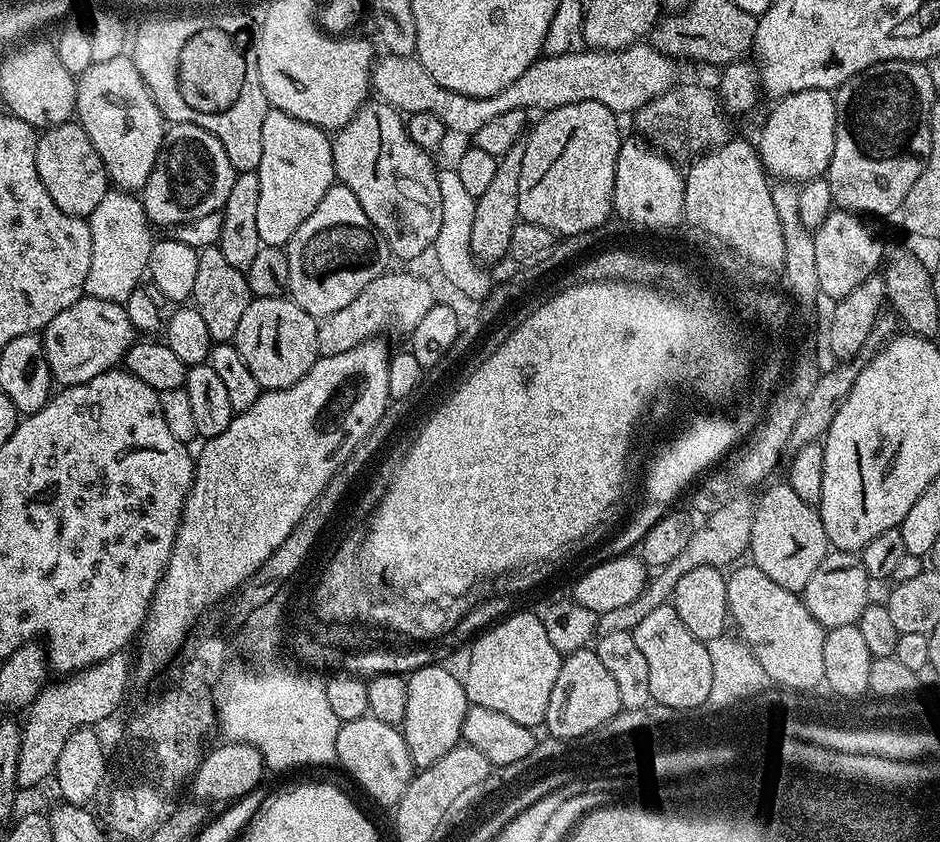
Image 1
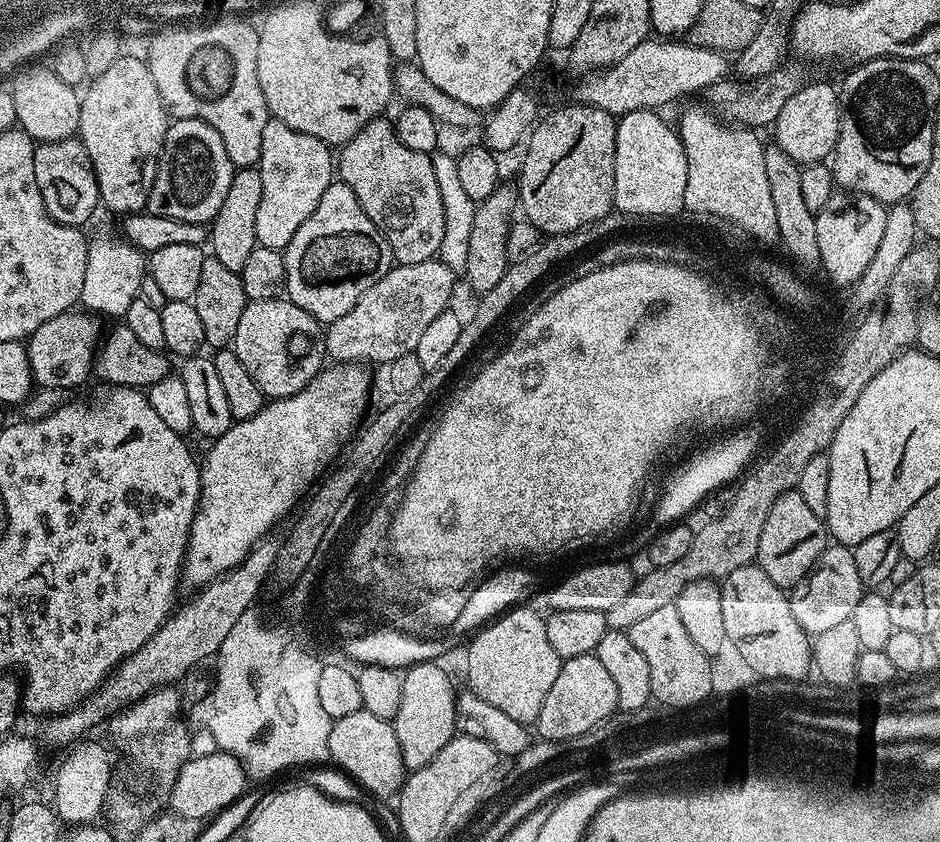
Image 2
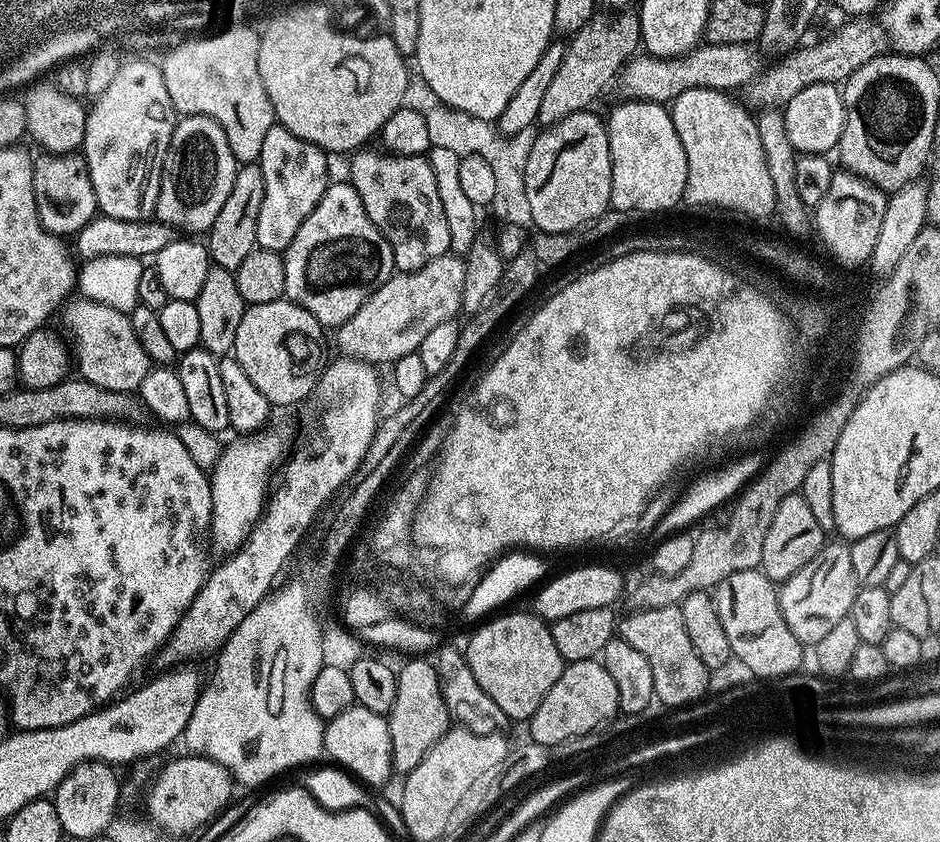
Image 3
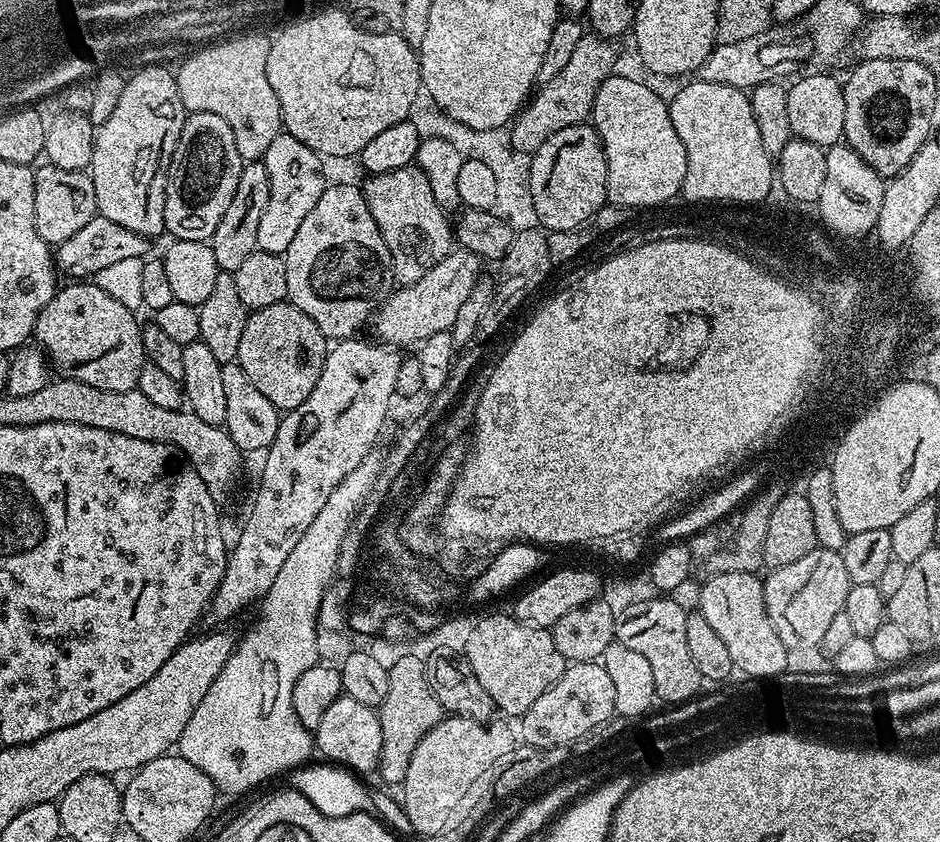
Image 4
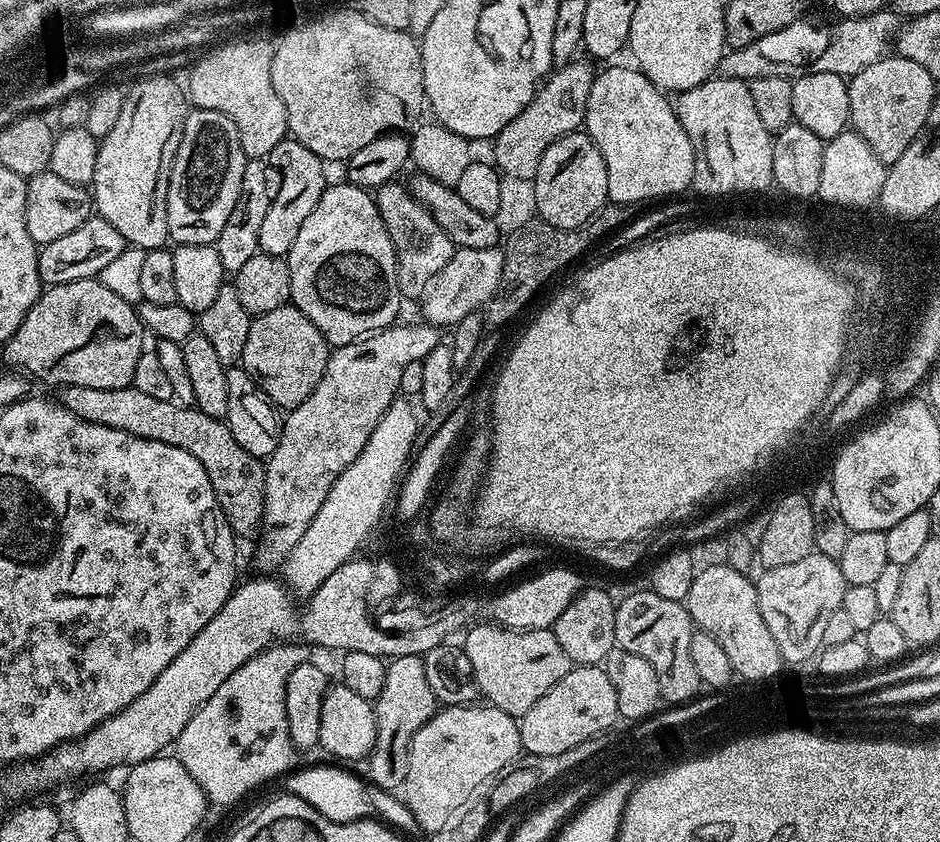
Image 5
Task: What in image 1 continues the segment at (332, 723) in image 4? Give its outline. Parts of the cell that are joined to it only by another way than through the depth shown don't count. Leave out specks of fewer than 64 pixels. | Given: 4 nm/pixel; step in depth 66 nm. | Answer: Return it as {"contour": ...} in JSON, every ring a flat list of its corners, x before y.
{"contour":[[370,715,341,723,336,743,336,760,360,783,361,790,370,799,388,806,395,806,402,794,406,794,406,786,414,775,403,731,386,726,386,722,378,722,378,718]]}

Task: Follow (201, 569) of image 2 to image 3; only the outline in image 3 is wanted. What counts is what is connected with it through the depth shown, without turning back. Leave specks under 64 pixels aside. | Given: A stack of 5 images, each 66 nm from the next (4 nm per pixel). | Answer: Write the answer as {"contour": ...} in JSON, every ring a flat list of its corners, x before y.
{"contour":[[269,423,267,426,251,433,240,434,235,437,233,444,223,445,218,462,210,469,210,483,212,486,212,530,210,544,220,554,231,554,244,544,244,539,250,534,258,517,264,513,266,497,270,491,270,481,280,465,288,459,294,447,294,428,288,424]]}

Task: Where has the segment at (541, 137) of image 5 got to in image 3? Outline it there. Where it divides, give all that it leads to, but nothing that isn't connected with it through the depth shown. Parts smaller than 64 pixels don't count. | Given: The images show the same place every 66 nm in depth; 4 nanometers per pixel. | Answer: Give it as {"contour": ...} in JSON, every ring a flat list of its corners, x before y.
{"contour":[[632,10,600,15,593,15,586,26,582,26,582,30,578,30,567,41,562,66,558,66,542,98,542,108,538,110,537,121,541,125,556,124,570,114,591,109,592,103,603,94,604,87,611,80,613,83,624,65,637,55,641,47,639,15]]}

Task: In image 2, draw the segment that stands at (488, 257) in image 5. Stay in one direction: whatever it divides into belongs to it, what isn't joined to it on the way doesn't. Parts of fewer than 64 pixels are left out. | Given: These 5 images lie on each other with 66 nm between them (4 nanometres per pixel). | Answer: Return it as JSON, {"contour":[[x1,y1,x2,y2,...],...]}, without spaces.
{"contour":[[439,258,417,264,396,264,385,276,378,278,378,282,374,282,342,318,324,328,325,353,336,362,387,366,394,358,415,352,418,338,426,331,426,326,449,307,452,279,452,269]]}

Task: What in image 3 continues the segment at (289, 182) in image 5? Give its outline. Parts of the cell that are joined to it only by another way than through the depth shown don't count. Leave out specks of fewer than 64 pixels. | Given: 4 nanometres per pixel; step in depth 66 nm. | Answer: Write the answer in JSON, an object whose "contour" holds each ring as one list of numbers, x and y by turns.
{"contour":[[273,123,262,141,262,154,258,161,264,179,262,210,258,210,256,246,271,252,283,253,294,242,298,226,310,218,310,210,318,206,322,194,328,189,329,157,318,146,290,134,282,125]]}

